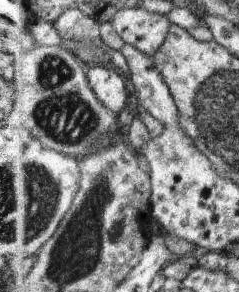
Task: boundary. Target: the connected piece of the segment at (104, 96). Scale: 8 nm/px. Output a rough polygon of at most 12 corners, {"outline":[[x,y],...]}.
{"outline":[[91,67],[95,94],[111,112],[127,108],[130,94],[119,70]]}

